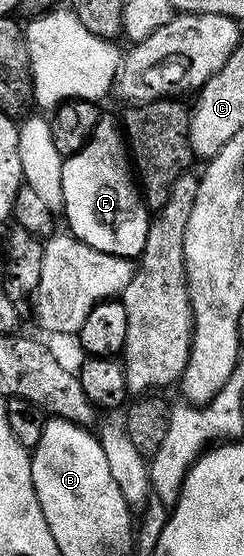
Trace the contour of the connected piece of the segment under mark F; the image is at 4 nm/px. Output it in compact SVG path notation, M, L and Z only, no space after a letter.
M109 113L102 114L83 149L79 149L64 160L61 206L63 216L65 215L66 221L69 222L68 230L79 241L91 245L91 249L99 249L103 253L111 253L124 259L133 259L145 250L151 212L145 205L131 166L131 156L127 150L122 124L118 120L116 123Z

